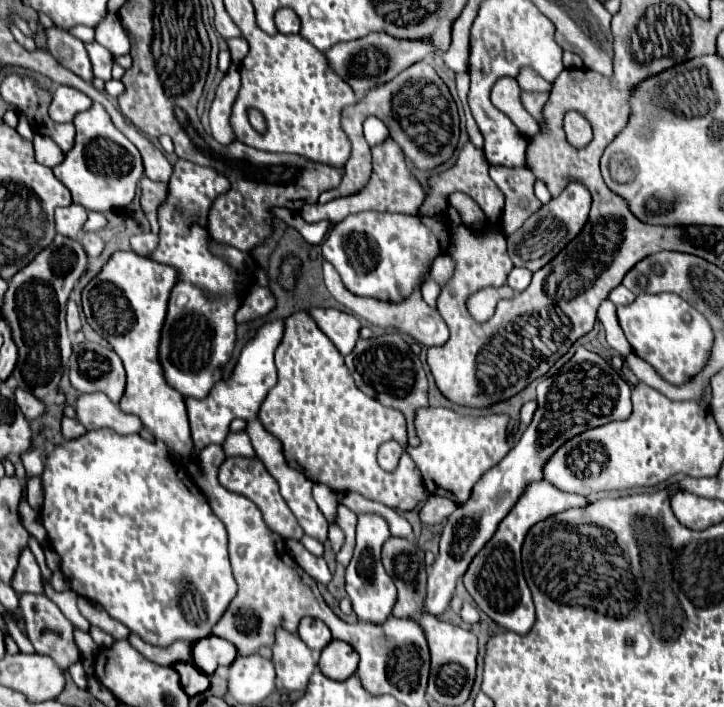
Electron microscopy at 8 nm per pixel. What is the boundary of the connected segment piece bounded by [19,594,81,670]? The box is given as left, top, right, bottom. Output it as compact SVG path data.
M23 594L19 598L19 608L21 608L23 620L25 620L25 634L31 640L31 644L35 646L37 654L45 654L45 656L53 658L61 670L67 670L71 664L75 664L81 658L79 648L73 638L73 626L63 616L63 612L59 610L59 606L53 600L45 598L45 596L37 596L37 594Z

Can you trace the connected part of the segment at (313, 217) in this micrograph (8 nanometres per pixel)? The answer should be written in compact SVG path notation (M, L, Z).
M387 138L383 144L371 148L371 152L373 152L373 174L371 174L369 182L363 186L363 190L359 190L355 194L349 194L349 196L343 196L343 198L335 198L335 200L331 200L327 204L307 204L299 212L301 218L305 222L329 220L329 222L337 224L343 218L347 218L349 214L357 214L357 212L363 212L363 210L401 212L401 214L415 216L419 212L419 206L423 204L425 190L415 180L415 176L409 172L407 164L405 164L405 154L399 148L399 144L393 138Z

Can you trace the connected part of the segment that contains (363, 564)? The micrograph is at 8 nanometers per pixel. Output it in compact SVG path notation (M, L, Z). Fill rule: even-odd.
M359 514L357 522L357 546L351 564L347 566L347 594L353 602L353 612L359 616L359 620L365 622L383 622L393 610L395 604L395 584L387 576L383 564L381 564L381 546L389 538L387 522L375 514Z

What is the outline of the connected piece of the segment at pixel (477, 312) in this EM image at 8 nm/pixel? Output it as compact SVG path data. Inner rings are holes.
M507 284L493 288L491 292L477 292L467 298L467 310L477 322L487 322L495 312L495 304L501 298L513 298L513 294L515 292Z

